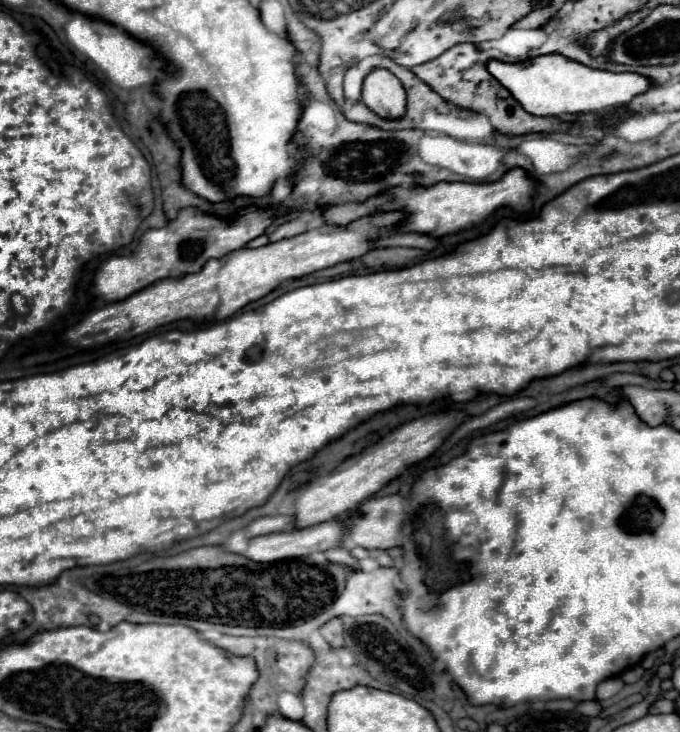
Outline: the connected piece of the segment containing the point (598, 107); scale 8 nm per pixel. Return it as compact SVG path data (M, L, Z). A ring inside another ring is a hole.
M540 55L522 63L502 63L490 61L488 71L502 83L520 105L532 115L582 115L582 113L596 113L606 111L616 105L630 101L638 93L644 93L650 87L646 77L636 73L610 73L600 69L590 69L582 63L570 61L562 55Z

